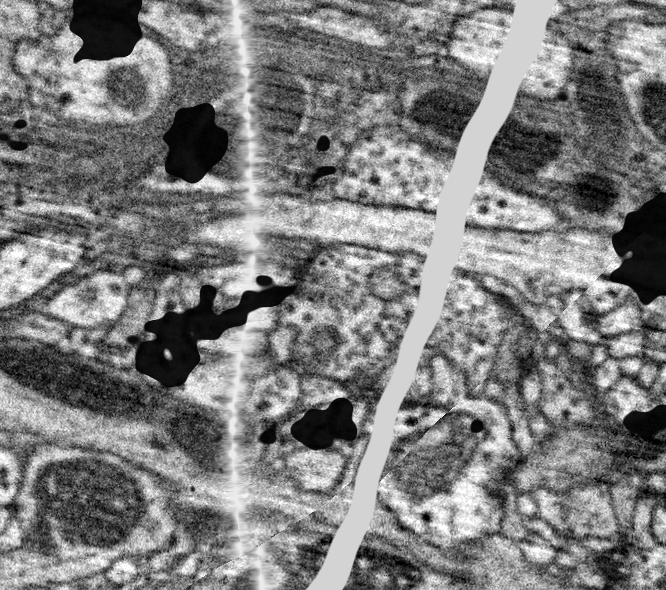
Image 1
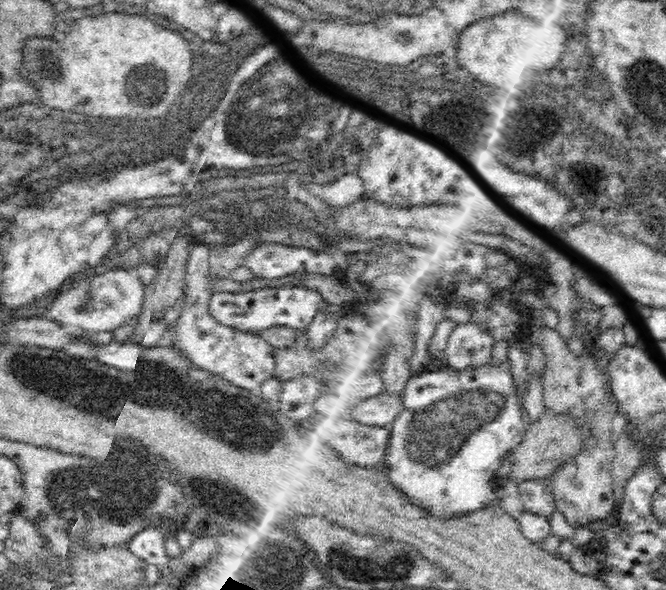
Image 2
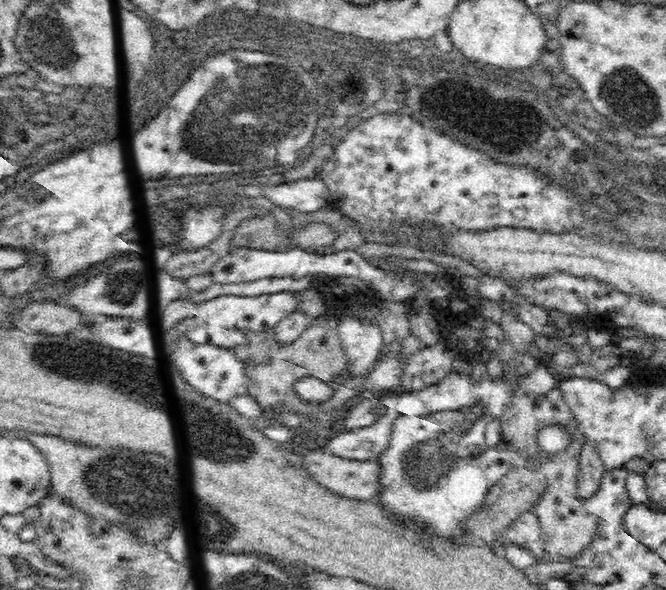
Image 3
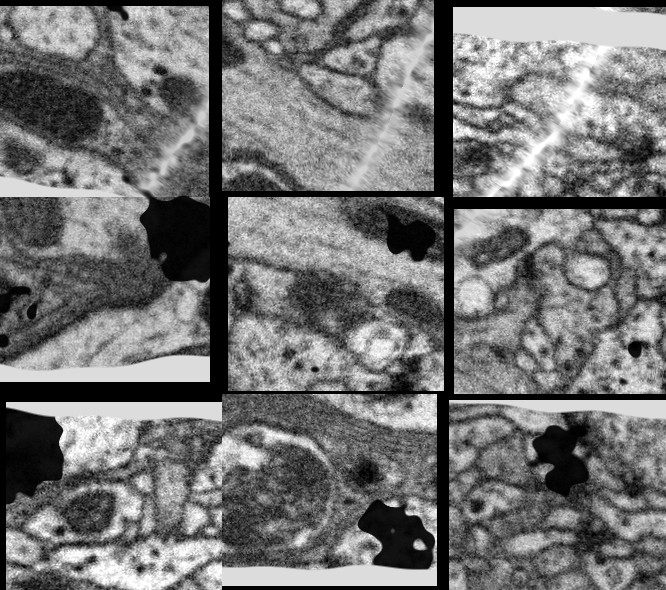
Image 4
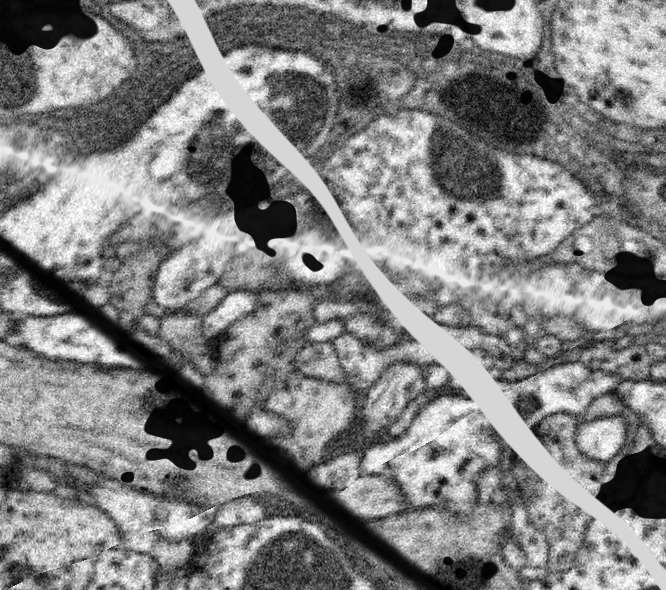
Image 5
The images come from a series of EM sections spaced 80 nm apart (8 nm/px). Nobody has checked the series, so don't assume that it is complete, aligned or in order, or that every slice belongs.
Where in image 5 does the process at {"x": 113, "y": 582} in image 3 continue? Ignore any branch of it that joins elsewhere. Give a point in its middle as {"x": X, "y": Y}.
{"x": 33, "y": 542}

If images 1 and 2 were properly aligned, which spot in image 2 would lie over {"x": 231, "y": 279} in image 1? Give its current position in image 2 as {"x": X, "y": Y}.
{"x": 258, "y": 259}

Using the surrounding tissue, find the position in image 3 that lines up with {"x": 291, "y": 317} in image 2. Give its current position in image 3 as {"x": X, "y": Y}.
{"x": 252, "y": 323}

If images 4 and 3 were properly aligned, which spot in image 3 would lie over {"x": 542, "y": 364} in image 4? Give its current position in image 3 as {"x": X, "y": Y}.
{"x": 533, "y": 554}

